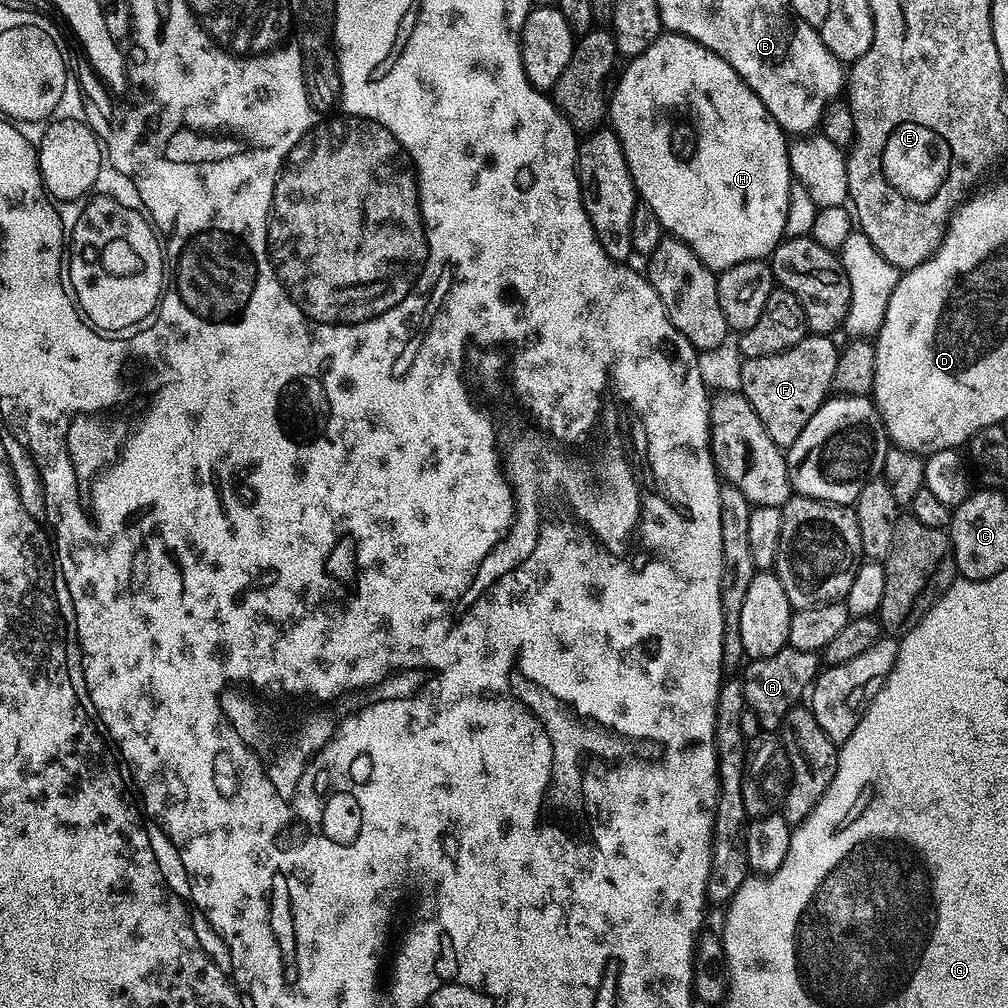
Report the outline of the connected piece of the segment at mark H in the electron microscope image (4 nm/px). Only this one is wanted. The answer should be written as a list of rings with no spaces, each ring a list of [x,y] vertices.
[[[662,34],[641,56],[631,57],[625,64],[628,65],[625,66],[616,89],[613,92],[611,89],[610,92],[610,127],[620,139],[620,145],[624,147],[624,156],[628,159],[628,169],[639,199],[648,204],[650,210],[654,210],[654,214],[658,214],[658,222],[663,226],[665,233],[690,246],[694,255],[708,268],[723,270],[738,262],[771,257],[774,249],[785,239],[788,188],[794,180],[789,169],[790,144],[788,140],[784,141],[784,129],[768,113],[766,106],[762,106],[762,102],[753,94],[750,86],[746,86],[744,79],[721,56],[688,36]]]

